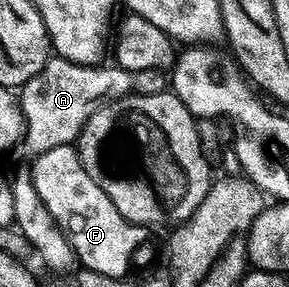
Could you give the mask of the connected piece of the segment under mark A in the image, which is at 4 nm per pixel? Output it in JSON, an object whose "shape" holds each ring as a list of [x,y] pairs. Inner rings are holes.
{"shape":[[[54,54],[43,69],[20,88],[24,125],[20,148],[27,152],[27,157],[39,156],[56,146],[74,144],[98,108],[135,91],[135,73],[106,63],[81,64]]]}

